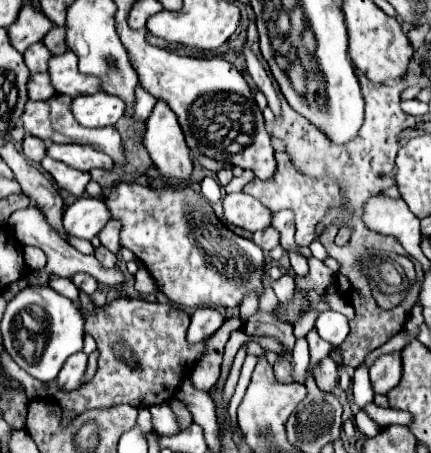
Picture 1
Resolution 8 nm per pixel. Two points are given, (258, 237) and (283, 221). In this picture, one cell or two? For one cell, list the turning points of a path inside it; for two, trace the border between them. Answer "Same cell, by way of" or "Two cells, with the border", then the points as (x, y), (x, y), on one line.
Two cells, with the border (271, 225), (274, 228), (276, 228), (276, 230), (278, 230), (278, 232), (280, 233), (281, 245)

